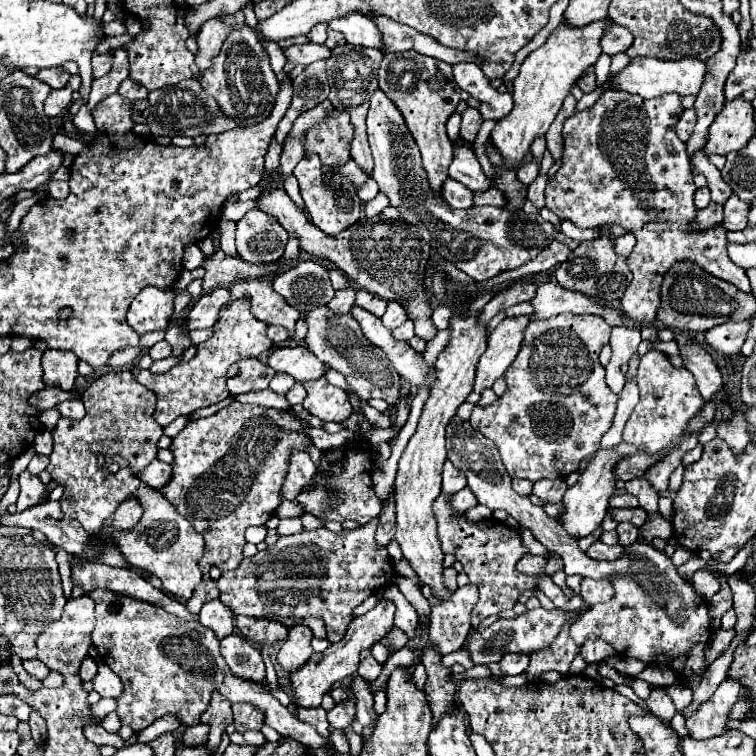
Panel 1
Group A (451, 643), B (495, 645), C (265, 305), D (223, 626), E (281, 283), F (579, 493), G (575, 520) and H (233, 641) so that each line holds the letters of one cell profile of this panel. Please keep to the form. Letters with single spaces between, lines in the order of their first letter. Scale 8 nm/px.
A
B
C
D
E
F G
H

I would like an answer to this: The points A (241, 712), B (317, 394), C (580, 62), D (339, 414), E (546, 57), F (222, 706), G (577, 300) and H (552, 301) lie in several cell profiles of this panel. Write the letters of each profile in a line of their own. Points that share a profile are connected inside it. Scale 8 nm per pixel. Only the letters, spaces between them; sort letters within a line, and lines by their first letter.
A
B D
C E
F
G H

